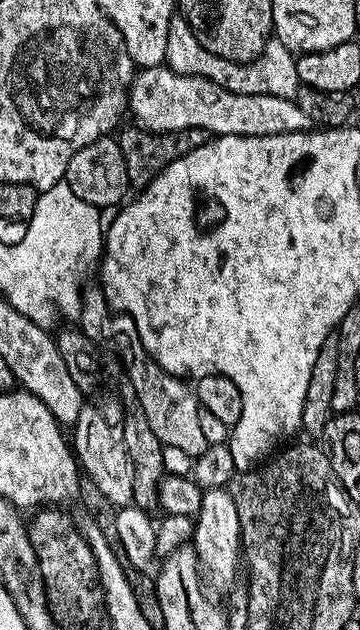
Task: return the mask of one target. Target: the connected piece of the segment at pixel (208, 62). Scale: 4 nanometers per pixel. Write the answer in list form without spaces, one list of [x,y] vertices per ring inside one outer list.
[[[183,16],[172,17],[170,32],[166,34],[164,62],[168,69],[182,76],[197,74],[235,94],[265,94],[295,99],[296,92],[301,87],[296,60],[297,55],[288,50],[286,44],[282,44],[274,36],[268,39],[266,48],[253,62],[222,60],[222,56],[214,56],[214,52],[206,52],[206,48],[198,44],[198,36],[194,36],[190,24]]]

